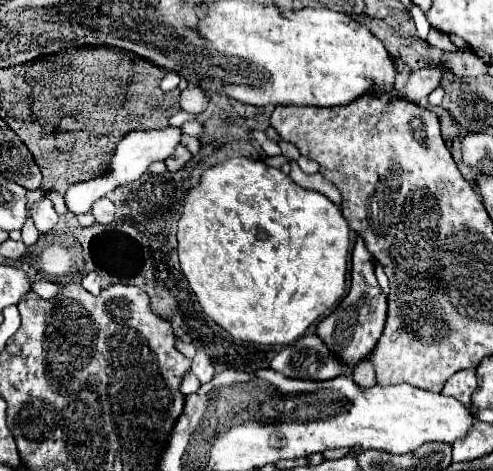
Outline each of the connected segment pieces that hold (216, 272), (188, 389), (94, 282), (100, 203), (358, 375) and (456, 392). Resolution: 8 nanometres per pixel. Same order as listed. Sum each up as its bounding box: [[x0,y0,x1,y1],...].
[[176,158,350,344],[180,372,200,394],[82,272,102,294],[92,198,114,224],[352,354,376,388],[442,370,476,406]]

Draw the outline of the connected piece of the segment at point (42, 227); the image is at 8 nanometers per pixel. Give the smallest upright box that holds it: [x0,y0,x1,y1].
[30,198,58,232]

